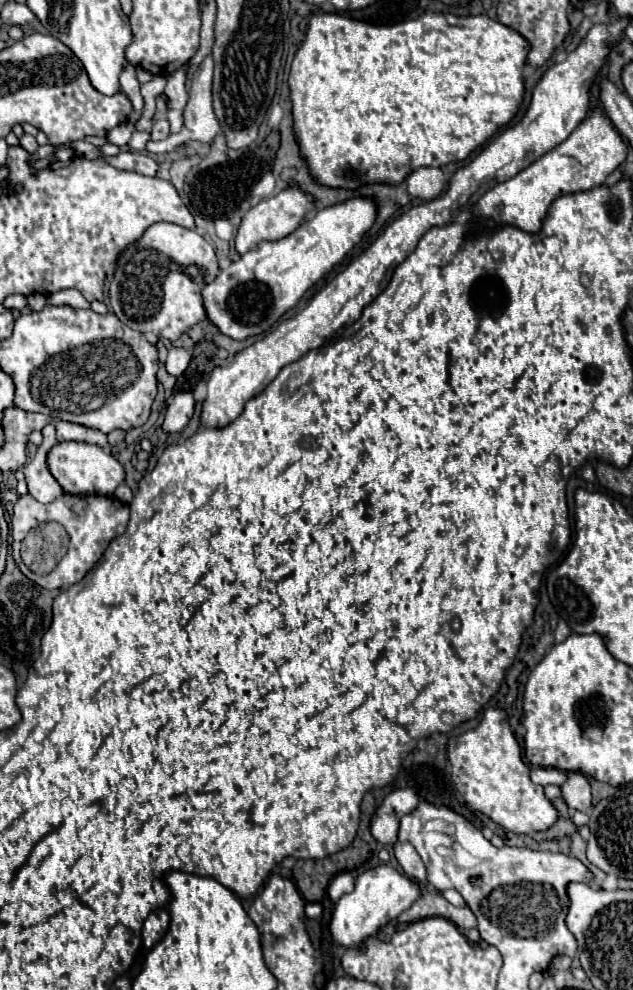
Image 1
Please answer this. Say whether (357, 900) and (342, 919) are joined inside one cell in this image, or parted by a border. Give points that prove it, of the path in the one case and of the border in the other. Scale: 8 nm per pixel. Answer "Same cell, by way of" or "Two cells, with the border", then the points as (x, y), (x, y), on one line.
Same cell, by way of (350, 910)

